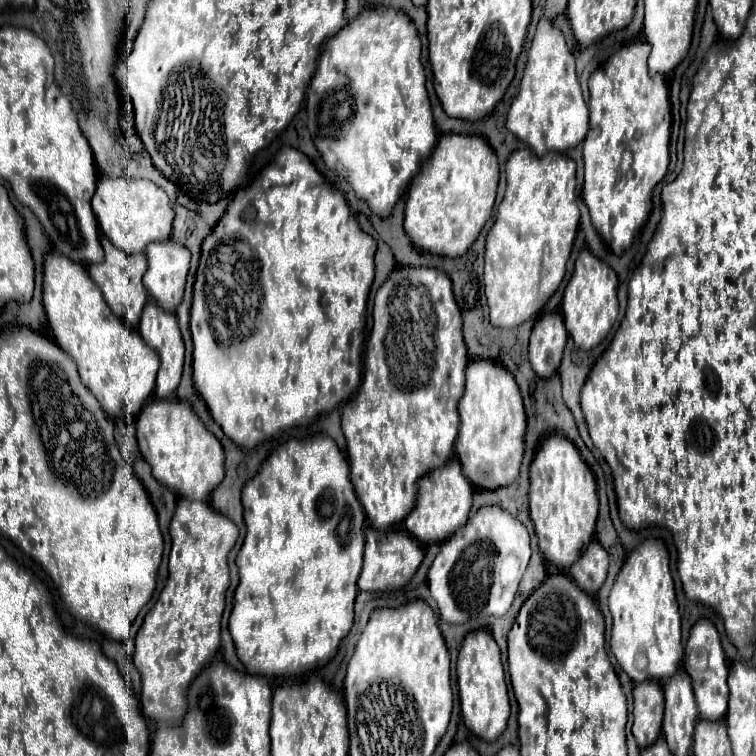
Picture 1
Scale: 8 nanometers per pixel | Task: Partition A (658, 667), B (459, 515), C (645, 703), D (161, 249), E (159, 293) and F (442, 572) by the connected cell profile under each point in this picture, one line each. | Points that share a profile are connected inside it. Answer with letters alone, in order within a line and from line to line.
A
B
C
D E
F

